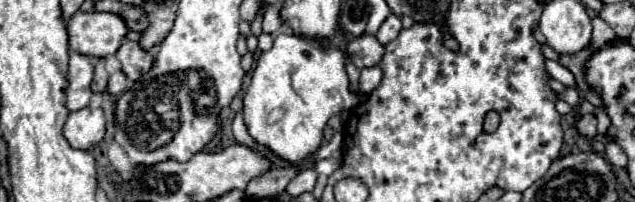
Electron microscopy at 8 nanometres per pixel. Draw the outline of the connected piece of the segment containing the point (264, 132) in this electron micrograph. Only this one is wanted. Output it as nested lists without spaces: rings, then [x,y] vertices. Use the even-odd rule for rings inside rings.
[[[278,34],[274,38],[274,46],[268,52],[260,54],[258,64],[252,72],[252,82],[244,96],[244,124],[248,128],[248,134],[258,144],[270,148],[280,160],[286,160],[290,164],[304,162],[320,148],[326,122],[342,110],[356,108],[360,102],[360,96],[350,90],[350,80],[344,66],[346,58],[334,46],[326,48],[302,36]]]

